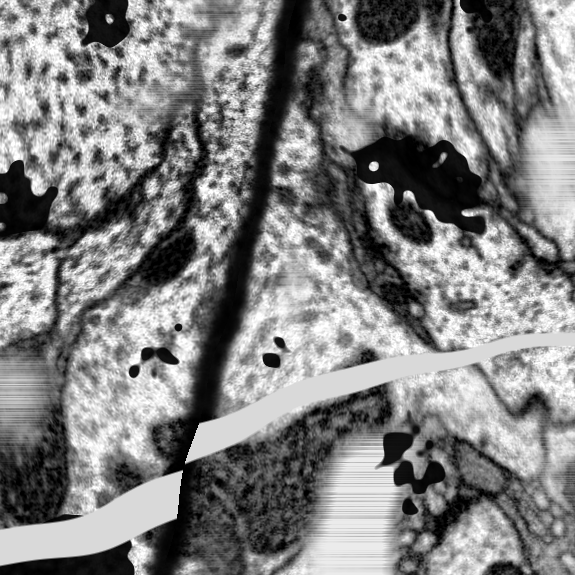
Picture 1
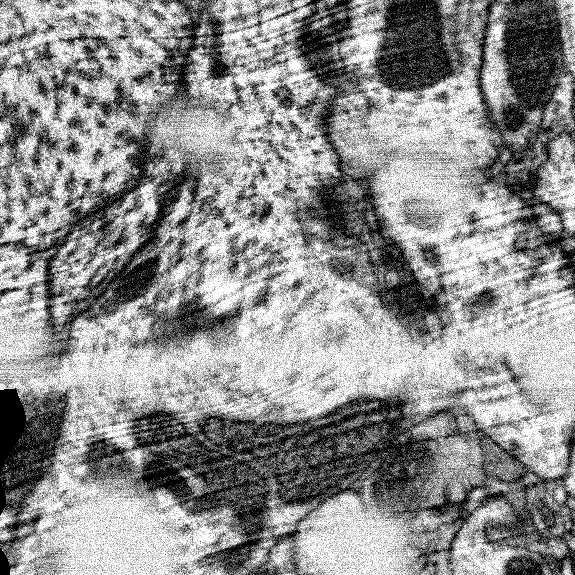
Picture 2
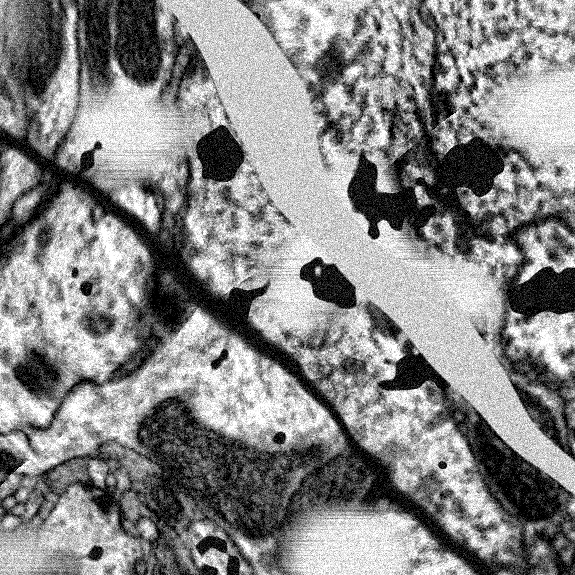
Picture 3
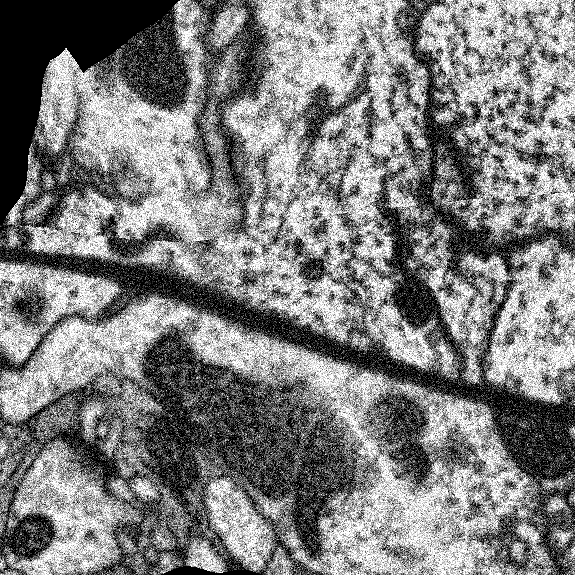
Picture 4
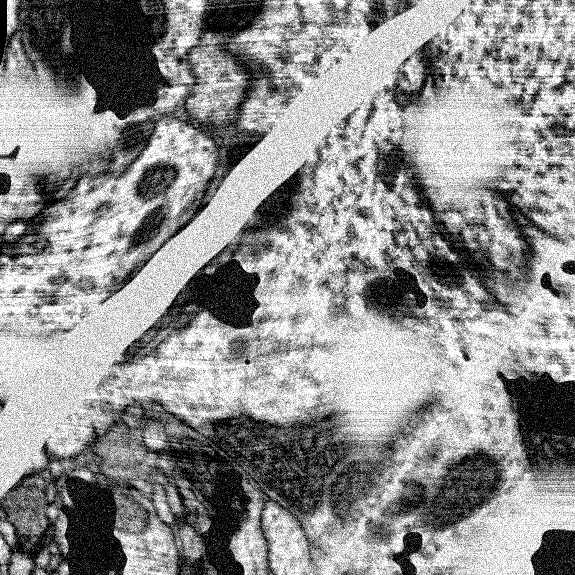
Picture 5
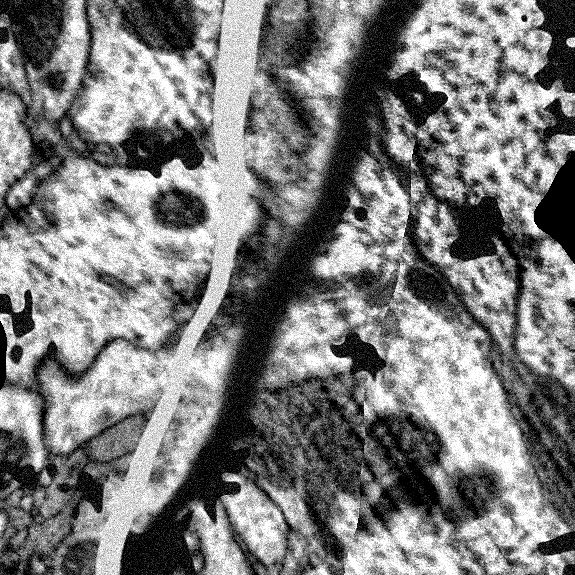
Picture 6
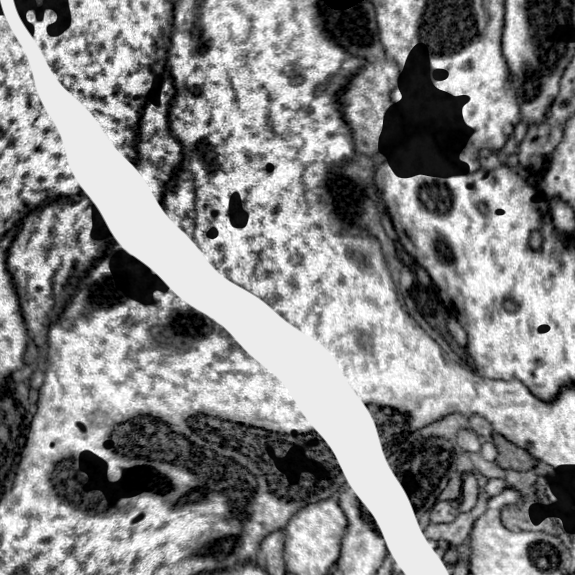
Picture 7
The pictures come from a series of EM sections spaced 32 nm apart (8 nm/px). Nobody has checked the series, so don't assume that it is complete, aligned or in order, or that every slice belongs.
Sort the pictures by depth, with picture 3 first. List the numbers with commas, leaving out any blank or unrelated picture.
3, 4, 1, 6, 2, 7, 5

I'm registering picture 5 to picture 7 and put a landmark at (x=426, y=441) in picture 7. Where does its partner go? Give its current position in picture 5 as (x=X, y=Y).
(x=200, y=450)

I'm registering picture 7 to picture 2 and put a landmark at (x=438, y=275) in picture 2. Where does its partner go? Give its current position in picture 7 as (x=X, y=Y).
(x=454, y=275)

